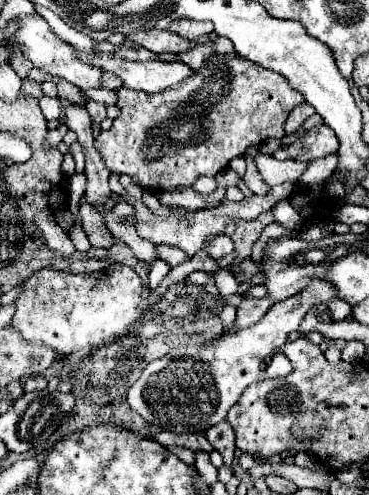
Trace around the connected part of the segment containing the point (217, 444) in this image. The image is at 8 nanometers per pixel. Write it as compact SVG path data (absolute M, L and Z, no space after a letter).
M222 421L222 423L216 423L214 427L210 427L210 431L206 431L206 439L210 441L210 445L222 453L224 457L224 465L226 467L232 467L232 461L234 461L234 451L236 451L236 445L234 445L234 429L228 421Z

